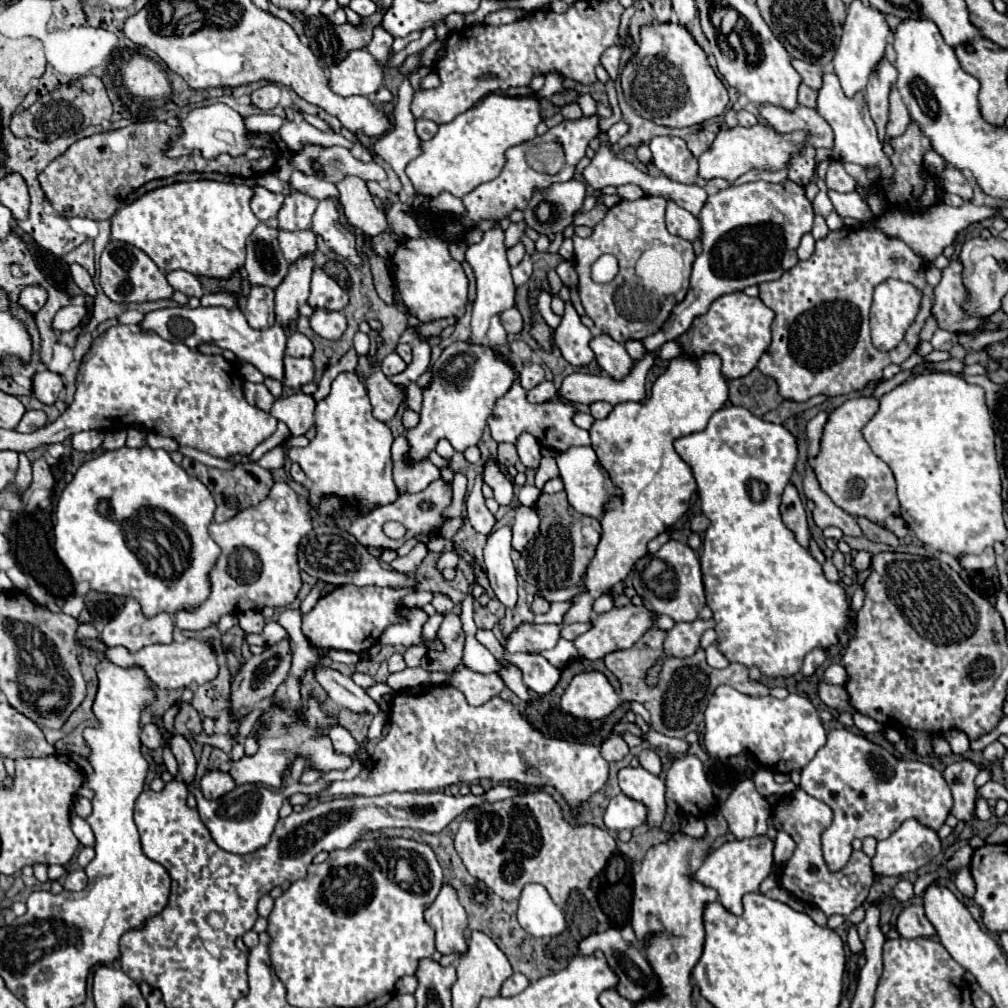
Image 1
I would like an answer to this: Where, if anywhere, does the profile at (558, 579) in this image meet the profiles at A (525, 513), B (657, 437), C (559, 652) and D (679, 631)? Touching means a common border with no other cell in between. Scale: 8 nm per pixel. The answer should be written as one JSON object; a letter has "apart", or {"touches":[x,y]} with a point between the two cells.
{"A":{"touches":[536,531]},"B":{"touches":[595,551]},"C":"apart","D":"apart"}

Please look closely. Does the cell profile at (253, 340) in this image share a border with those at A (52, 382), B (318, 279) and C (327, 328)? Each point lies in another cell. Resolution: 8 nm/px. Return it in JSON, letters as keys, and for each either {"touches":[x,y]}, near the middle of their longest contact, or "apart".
{"A":"apart","B":"apart","C":"apart"}

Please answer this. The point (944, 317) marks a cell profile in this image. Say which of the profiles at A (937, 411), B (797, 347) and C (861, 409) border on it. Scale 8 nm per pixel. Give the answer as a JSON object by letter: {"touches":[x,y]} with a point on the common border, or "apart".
{"A":"apart","B":{"touches":[933,300]},"C":"apart"}

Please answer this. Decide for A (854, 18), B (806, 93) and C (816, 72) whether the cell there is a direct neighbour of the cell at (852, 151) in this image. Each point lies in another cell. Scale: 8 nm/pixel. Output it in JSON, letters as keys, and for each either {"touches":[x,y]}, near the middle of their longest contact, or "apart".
{"A":{"touches":[841,86]},"B":{"touches":[816,100]},"C":{"touches":[822,81]}}

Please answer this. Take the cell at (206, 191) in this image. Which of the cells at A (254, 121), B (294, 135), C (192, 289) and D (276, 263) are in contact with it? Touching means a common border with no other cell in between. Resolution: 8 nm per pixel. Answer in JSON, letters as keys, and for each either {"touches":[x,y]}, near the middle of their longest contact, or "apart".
{"A":"apart","B":"apart","C":{"touches":[182,269]},"D":{"touches":[246,243]}}

